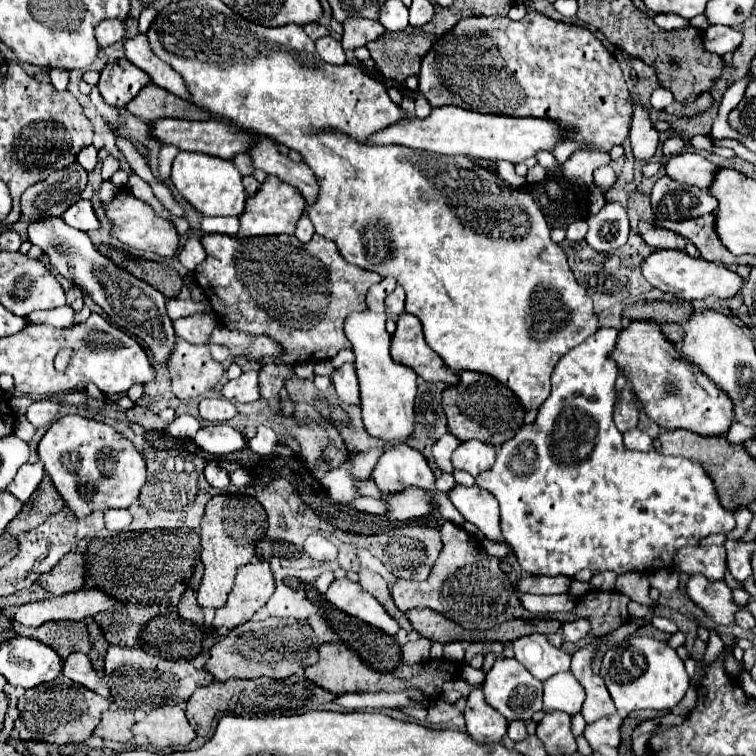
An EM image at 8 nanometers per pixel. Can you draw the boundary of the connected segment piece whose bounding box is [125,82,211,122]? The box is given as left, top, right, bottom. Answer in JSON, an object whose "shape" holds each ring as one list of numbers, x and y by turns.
{"shape":[[153,82,141,88,141,92,125,106,131,114,145,122,159,118,183,118,183,120,209,120,211,114,193,102,177,98]]}

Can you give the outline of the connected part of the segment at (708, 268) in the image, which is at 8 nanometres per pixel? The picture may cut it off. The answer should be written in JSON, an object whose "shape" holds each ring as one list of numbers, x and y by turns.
{"shape":[[655,250,651,256,643,260,641,272,653,288,665,294,673,294,675,298,681,298,681,300,703,300,709,296,731,298,743,286,743,278,727,270,723,264,707,262,703,258,693,258,683,250,681,252,679,250]]}

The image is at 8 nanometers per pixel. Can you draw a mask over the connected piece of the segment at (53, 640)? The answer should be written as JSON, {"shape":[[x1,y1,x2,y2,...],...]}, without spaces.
{"shape":[[13,622,13,628,19,636,51,646,61,658,67,658,71,652,89,654,91,650,85,622,47,622,39,628,25,628,19,622]]}

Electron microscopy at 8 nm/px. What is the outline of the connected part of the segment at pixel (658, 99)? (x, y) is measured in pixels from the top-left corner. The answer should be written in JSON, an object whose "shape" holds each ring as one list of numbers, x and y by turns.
{"shape":[[659,88,651,94,651,106,653,108,667,108,673,102,673,94,667,88]]}

